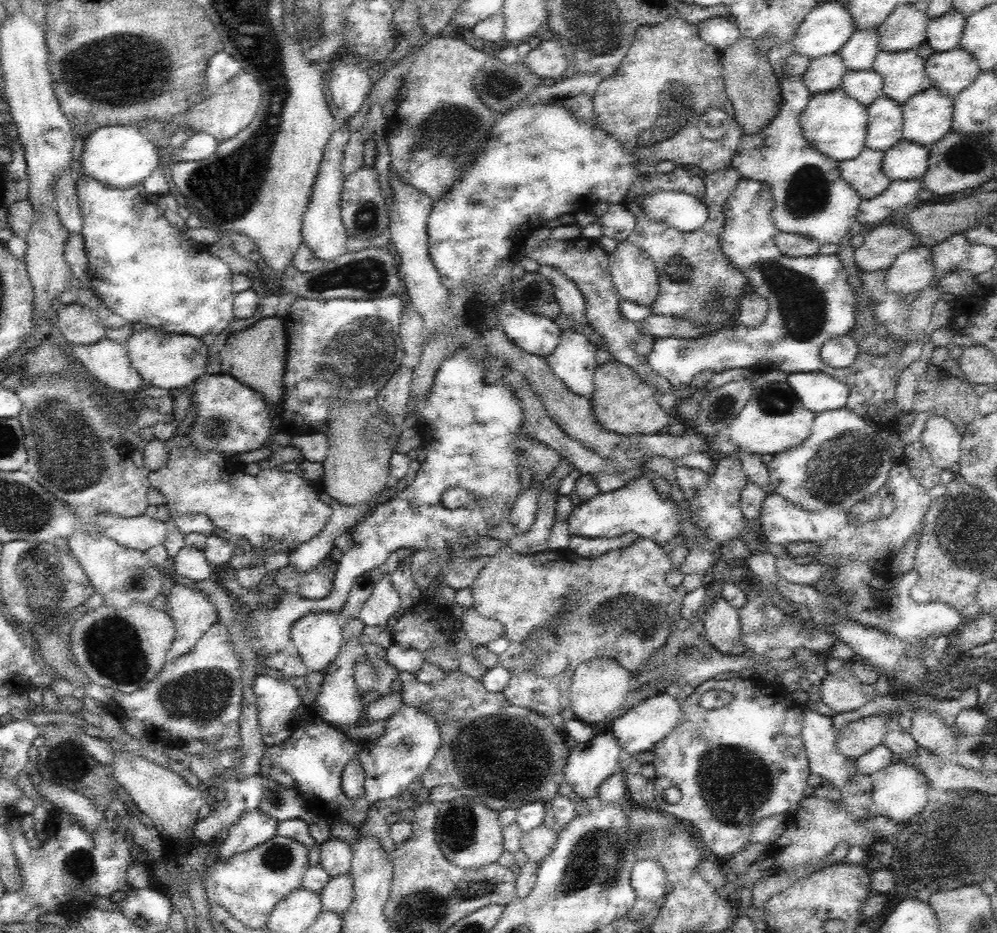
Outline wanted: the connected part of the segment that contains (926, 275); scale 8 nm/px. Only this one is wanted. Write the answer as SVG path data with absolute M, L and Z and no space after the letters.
M924 245L899 254L886 273L885 287L888 292L904 297L921 292L937 277L931 249Z

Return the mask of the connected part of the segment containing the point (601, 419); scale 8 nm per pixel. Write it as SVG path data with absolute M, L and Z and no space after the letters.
M610 358L606 363L597 365L593 374L594 390L590 396L594 418L607 431L626 435L654 434L666 431L672 422L657 401L654 390L645 383L635 370Z

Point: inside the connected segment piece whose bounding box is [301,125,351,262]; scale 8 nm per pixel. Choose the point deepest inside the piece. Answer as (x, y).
(323, 231)

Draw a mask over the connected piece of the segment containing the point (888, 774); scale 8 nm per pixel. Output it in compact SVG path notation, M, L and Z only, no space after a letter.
M900 760L886 765L882 770L869 775L872 781L873 814L885 816L896 823L906 822L927 805L928 778L912 764Z

